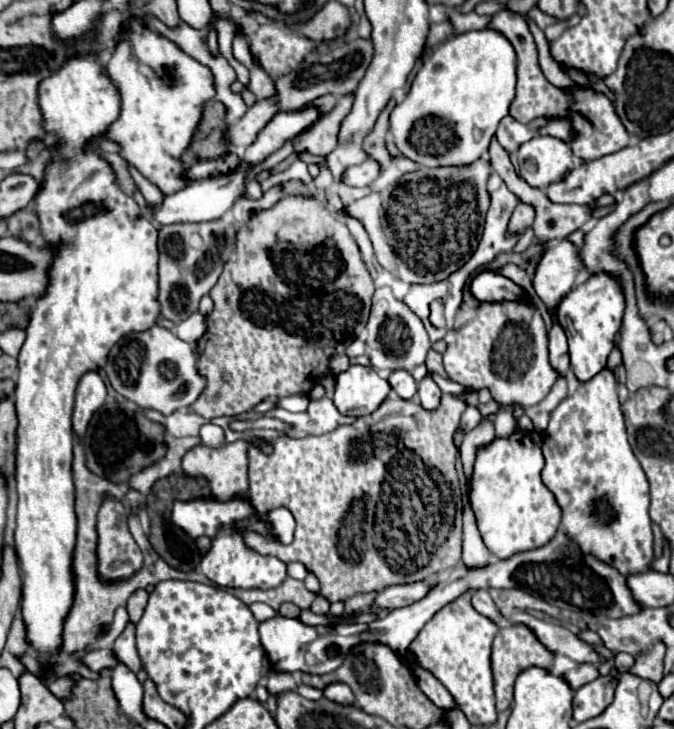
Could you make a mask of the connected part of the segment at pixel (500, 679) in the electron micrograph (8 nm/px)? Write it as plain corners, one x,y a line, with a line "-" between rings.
510,625
510,627
502,627
492,643
492,673
494,673
494,693
496,693
496,711
506,711
512,703
512,687
514,681
518,677
520,671
536,665
536,667
544,667
550,669
552,667
552,659
554,655
540,645
540,641
536,641
536,637
530,633
530,629
526,629
524,625

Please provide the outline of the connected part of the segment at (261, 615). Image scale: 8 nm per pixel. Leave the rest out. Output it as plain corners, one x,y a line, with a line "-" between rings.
252,603
250,611
254,613
256,621
266,621
266,619
270,619
270,617
276,615
276,611
272,607
268,607
266,603

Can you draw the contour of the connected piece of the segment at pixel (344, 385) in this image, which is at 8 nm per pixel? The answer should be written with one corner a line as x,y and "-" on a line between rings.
350,365
348,371
336,375
334,405
344,415
362,417
374,413
390,393
390,383
372,367

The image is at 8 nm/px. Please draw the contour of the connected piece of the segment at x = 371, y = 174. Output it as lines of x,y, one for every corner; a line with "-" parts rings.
368,159
362,165
350,167
344,175
344,183
354,185
354,187
364,187
364,185
372,185
378,179
378,175
380,175
380,165

